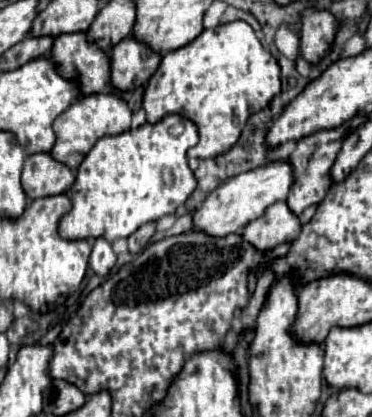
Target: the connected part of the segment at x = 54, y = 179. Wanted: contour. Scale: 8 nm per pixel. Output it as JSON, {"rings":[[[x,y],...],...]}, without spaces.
{"rings":[[[33,153],[25,159],[21,183],[29,201],[67,193],[75,183],[75,173],[61,161],[53,159],[51,153]]]}

